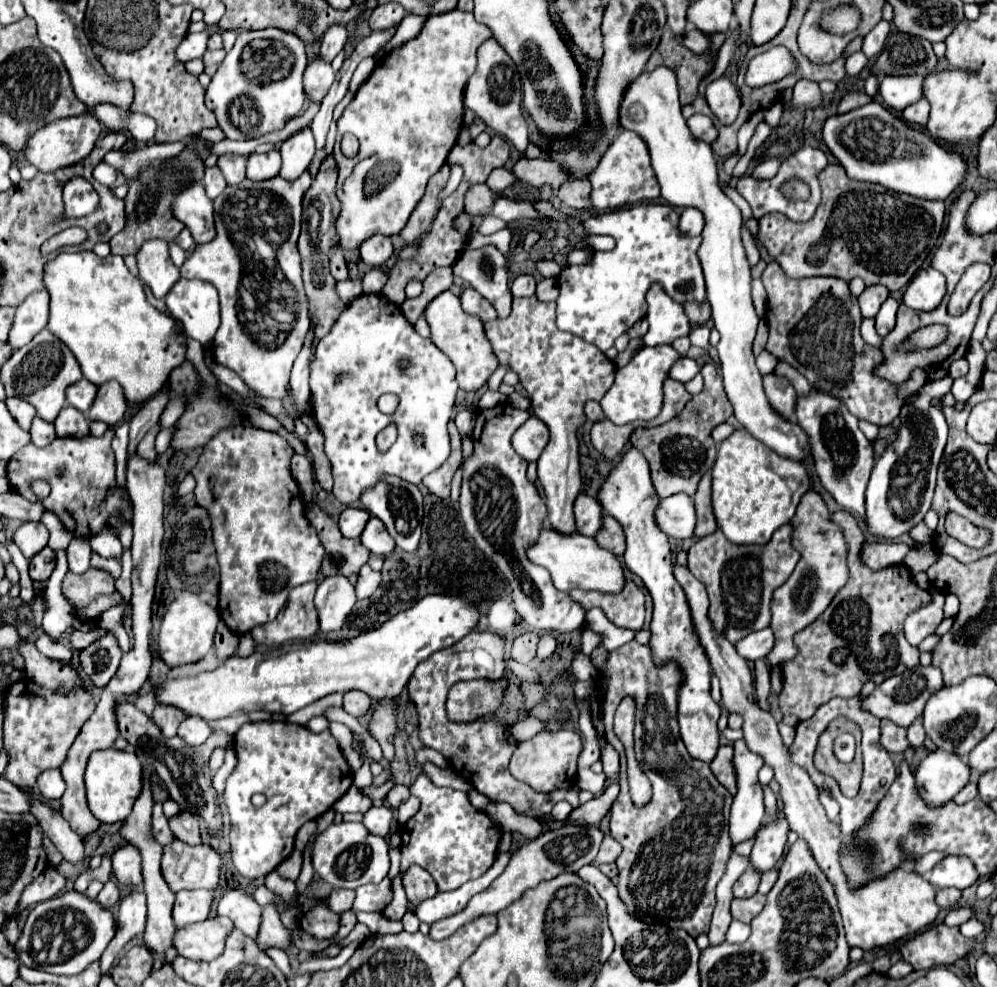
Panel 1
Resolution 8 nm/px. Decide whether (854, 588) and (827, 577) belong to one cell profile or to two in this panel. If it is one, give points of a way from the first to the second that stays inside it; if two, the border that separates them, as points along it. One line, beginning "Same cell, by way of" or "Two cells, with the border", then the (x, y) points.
Two cells, with the border (819, 617), (825, 609), (828, 609), (829, 603), (837, 594), (837, 591), (847, 582), (848, 567), (846, 554), (848, 548), (846, 548), (845, 542)

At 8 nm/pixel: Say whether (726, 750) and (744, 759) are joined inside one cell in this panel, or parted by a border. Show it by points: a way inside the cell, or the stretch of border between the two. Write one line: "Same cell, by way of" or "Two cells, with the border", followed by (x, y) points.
Two cells, with the border (732, 744), (734, 749), (733, 767), (737, 782), (737, 792), (736, 795), (733, 796)

